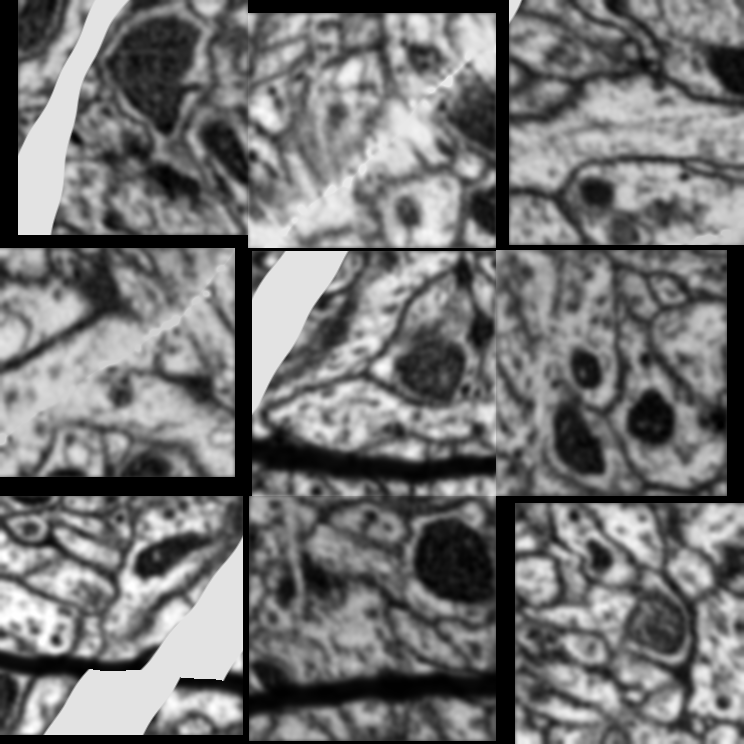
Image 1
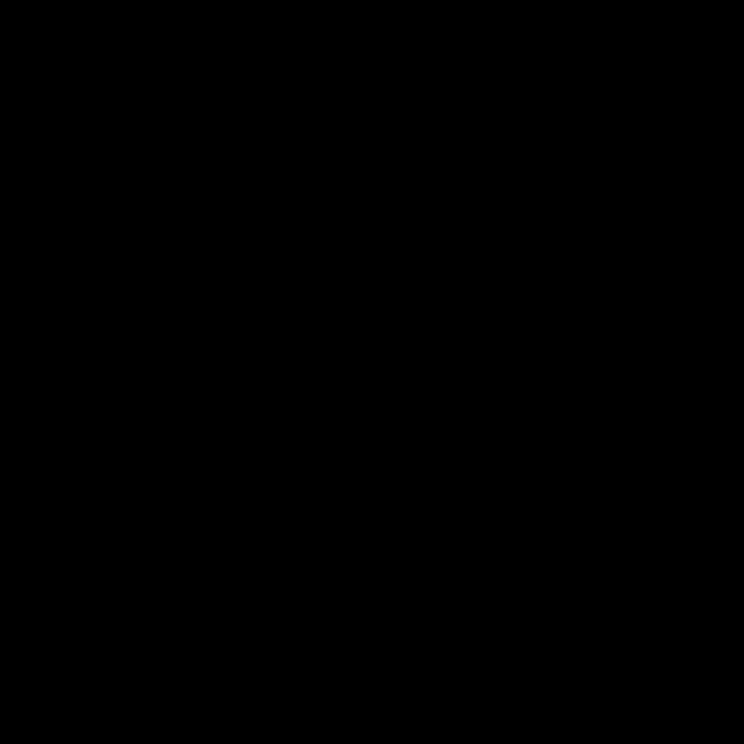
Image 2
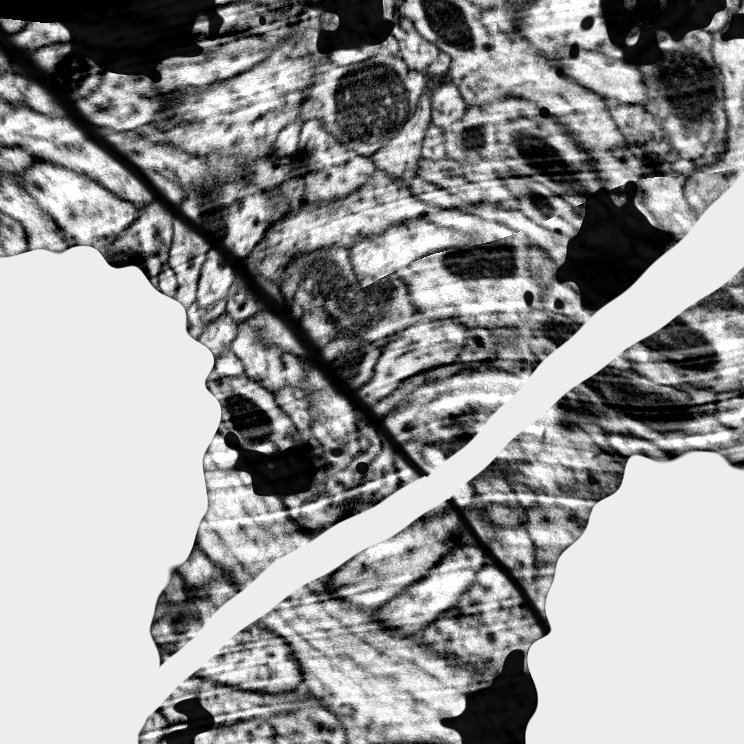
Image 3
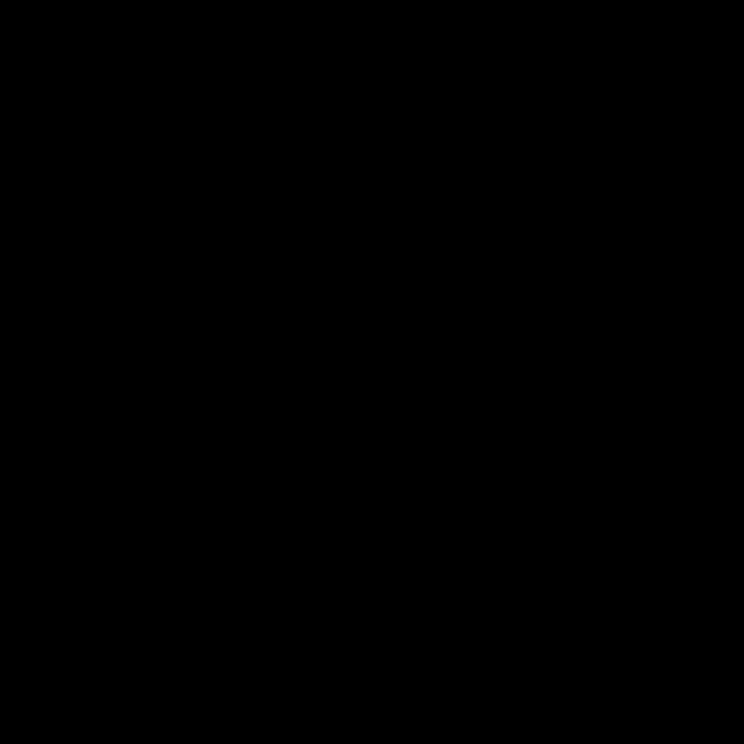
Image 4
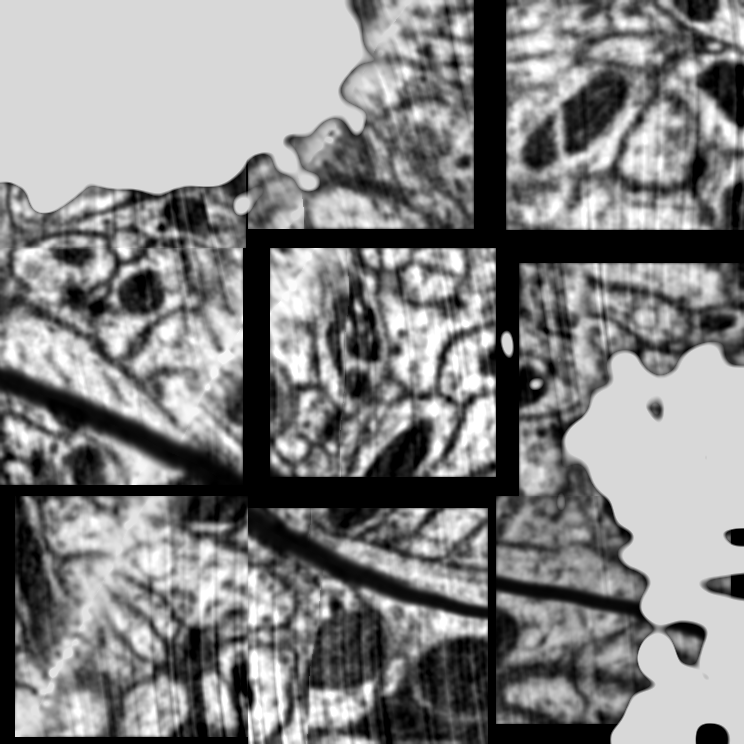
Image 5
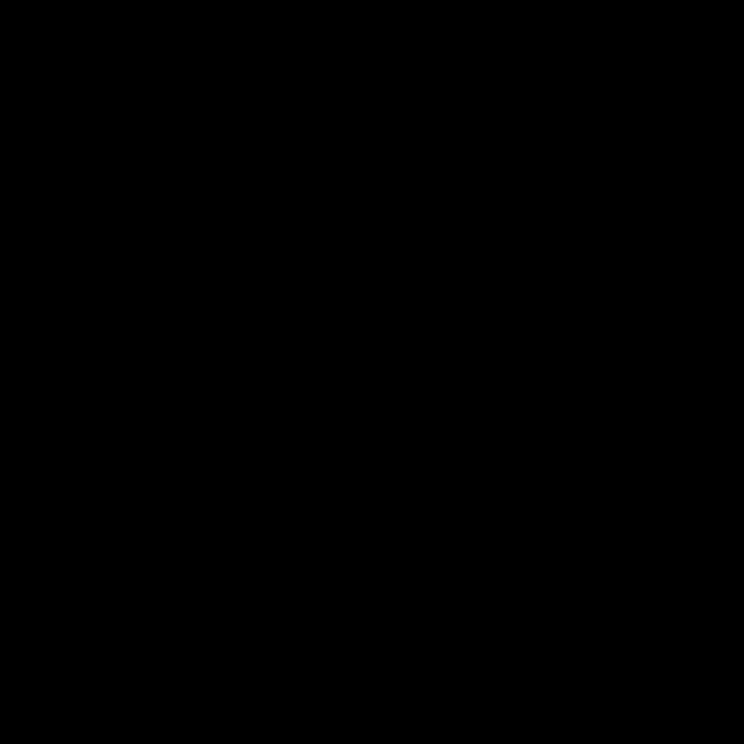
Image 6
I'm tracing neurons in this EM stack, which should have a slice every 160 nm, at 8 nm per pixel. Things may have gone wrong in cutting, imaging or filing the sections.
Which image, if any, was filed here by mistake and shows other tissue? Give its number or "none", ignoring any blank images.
none

